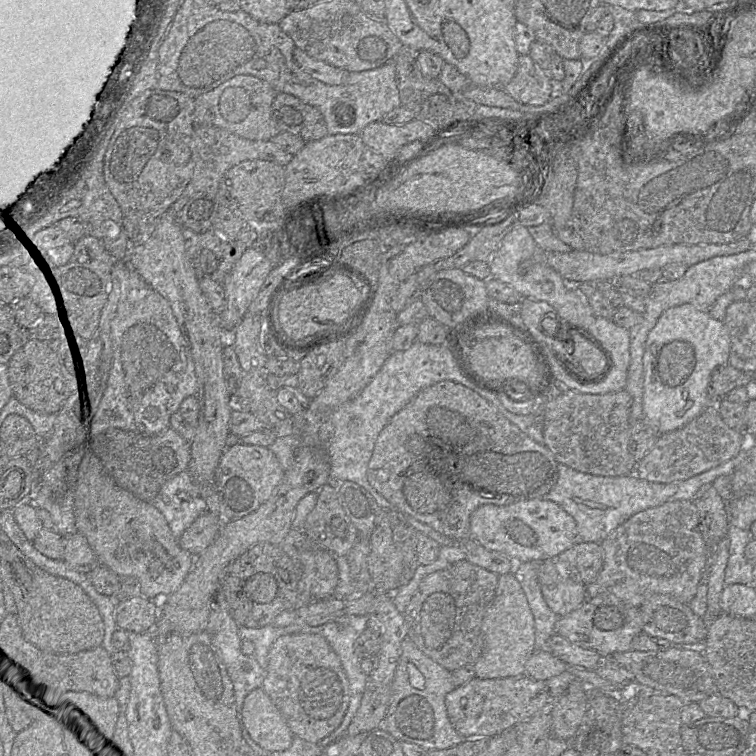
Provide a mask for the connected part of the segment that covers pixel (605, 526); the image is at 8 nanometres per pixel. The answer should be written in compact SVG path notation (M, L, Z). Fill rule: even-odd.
M558 465L558 478L544 497L558 504L576 522L580 541L601 543L615 528L634 514L661 505L650 483L633 474L597 476Z

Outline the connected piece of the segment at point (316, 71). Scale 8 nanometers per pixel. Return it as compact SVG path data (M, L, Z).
M300 48L294 49L293 58L303 71L325 84L342 85L347 83L350 72L317 60Z

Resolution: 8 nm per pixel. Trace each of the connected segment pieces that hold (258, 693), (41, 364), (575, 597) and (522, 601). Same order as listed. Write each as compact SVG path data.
M256 688L246 696L241 714L251 738L263 749L278 752L291 746L294 734L262 688Z
M29 339L6 364L12 397L25 407L45 414L57 414L69 396L69 386L63 385L62 391L56 391L54 381L63 379L60 366L48 342Z
M556 558L540 562L538 578L543 597L559 617L577 609L587 600L587 585L567 573L566 563Z
M512 573L499 575L495 596L484 614L482 631L484 649L473 664L475 677L493 679L524 675L526 663L535 651L535 625L526 595Z

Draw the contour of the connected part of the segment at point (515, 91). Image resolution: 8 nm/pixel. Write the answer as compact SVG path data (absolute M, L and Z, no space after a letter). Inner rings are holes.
M528 54L519 55L517 71L502 89L522 104L541 106L551 99L551 78Z

